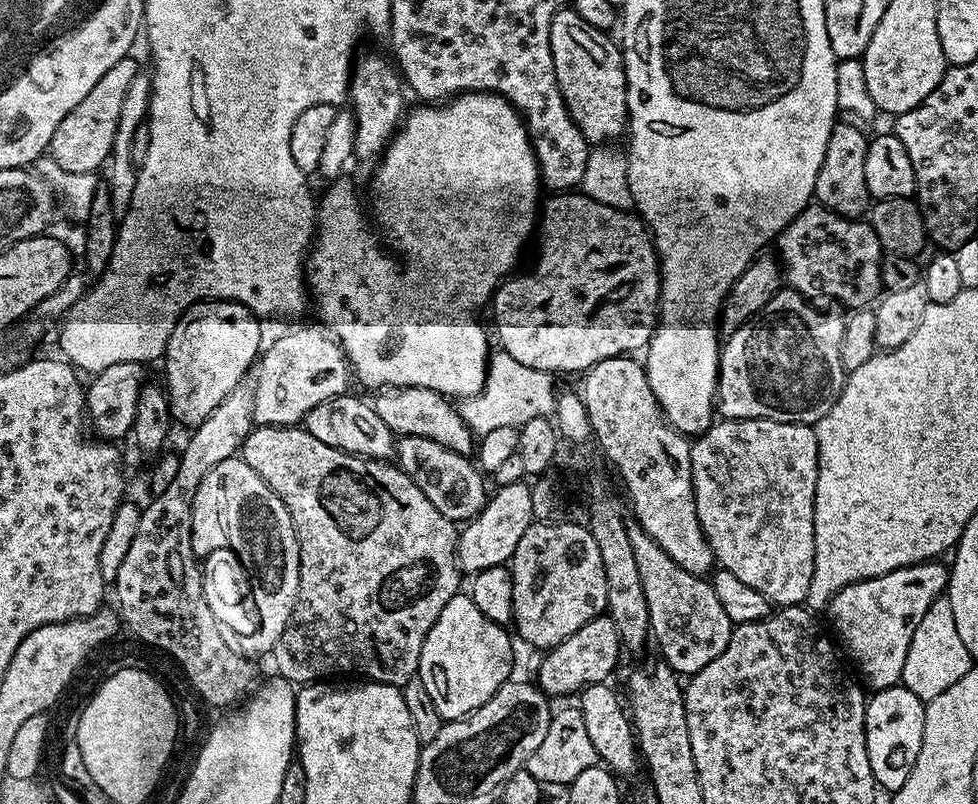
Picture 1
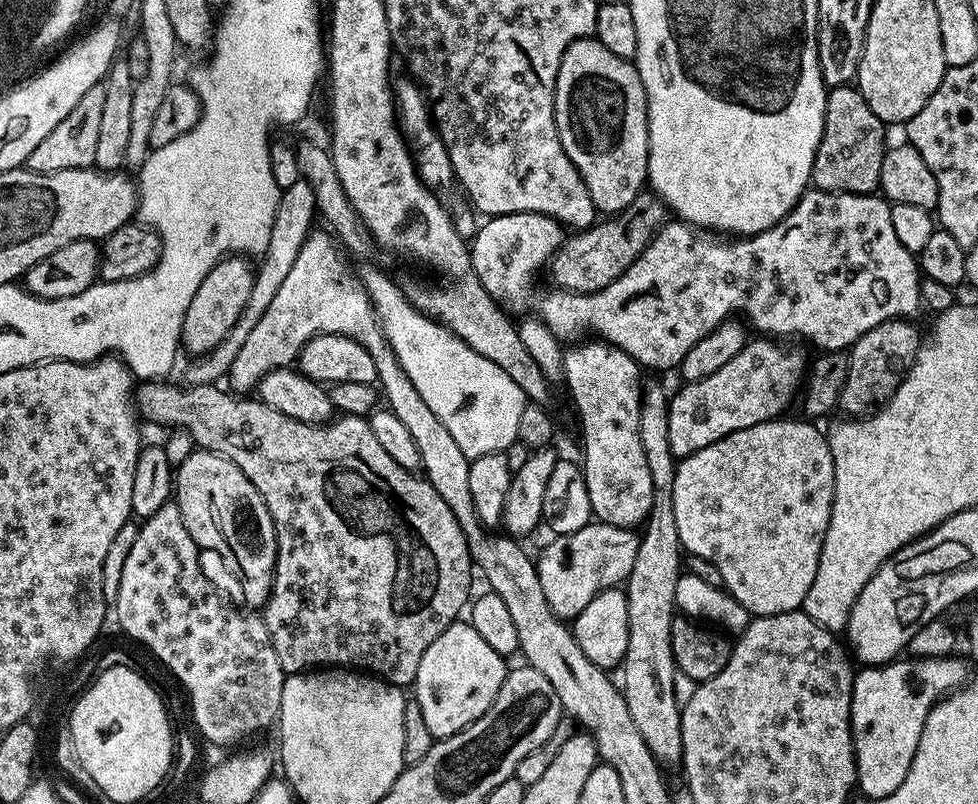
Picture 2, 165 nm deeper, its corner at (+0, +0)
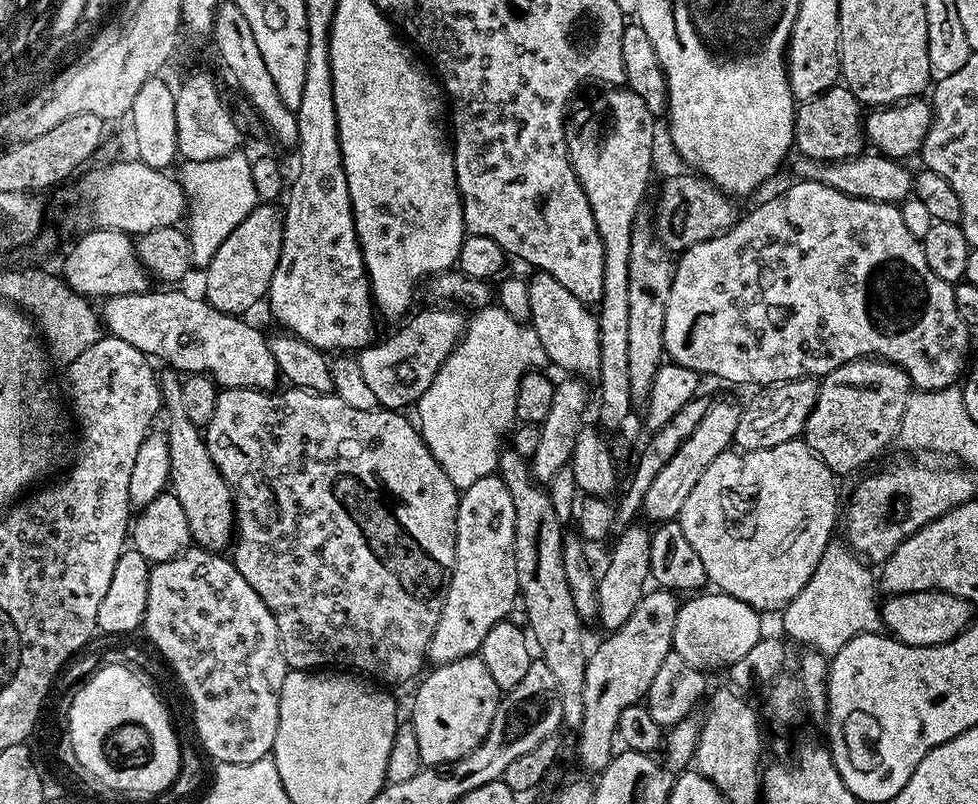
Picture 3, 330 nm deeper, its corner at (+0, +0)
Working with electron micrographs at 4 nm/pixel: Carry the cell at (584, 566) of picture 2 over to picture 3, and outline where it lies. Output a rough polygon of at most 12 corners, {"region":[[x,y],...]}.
{"region":[[741,405],[705,407],[646,490],[653,525],[679,517],[706,466],[733,447]]}

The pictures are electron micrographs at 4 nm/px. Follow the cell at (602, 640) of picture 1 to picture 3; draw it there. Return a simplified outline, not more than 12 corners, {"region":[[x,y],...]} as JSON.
{"region":[[633,522],[598,576],[604,630],[634,614],[650,584],[652,532]]}

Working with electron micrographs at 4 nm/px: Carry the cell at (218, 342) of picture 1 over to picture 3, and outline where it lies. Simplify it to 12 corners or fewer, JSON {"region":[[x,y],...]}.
{"region":[[257,203],[203,269],[203,299],[230,316],[268,294],[284,217]]}

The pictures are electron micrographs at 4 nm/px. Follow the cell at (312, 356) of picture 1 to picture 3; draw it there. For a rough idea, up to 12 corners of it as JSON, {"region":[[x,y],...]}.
{"region":[[452,306],[422,309],[359,349],[379,407],[419,402],[464,335]]}

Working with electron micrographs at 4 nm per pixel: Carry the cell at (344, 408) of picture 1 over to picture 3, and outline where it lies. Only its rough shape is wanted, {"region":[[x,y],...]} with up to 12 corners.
{"region":[[180,290],[110,296],[102,324],[180,374],[277,387],[268,336]]}

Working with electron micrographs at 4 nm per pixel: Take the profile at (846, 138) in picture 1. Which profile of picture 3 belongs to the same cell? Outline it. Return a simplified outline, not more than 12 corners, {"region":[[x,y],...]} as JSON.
{"region":[[847,86],[799,101],[794,148],[821,161],[866,148],[866,116]]}

